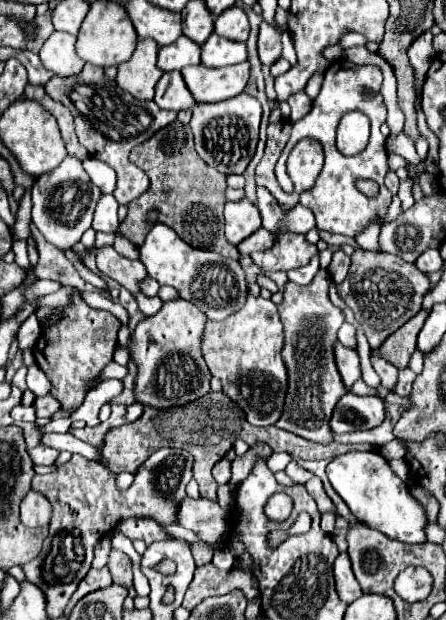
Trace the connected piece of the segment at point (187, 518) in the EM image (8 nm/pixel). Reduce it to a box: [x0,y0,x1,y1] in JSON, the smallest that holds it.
[176,497,230,545]

